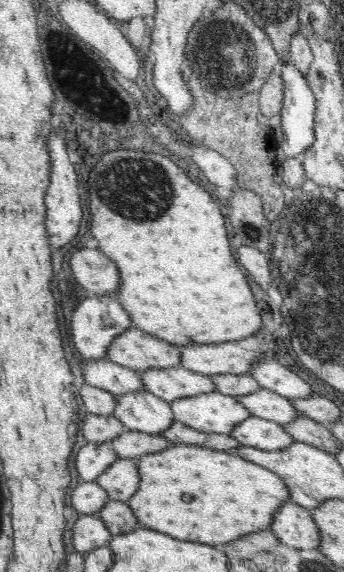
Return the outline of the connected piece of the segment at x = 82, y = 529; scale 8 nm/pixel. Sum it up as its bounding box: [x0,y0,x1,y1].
[72,513,113,553]

